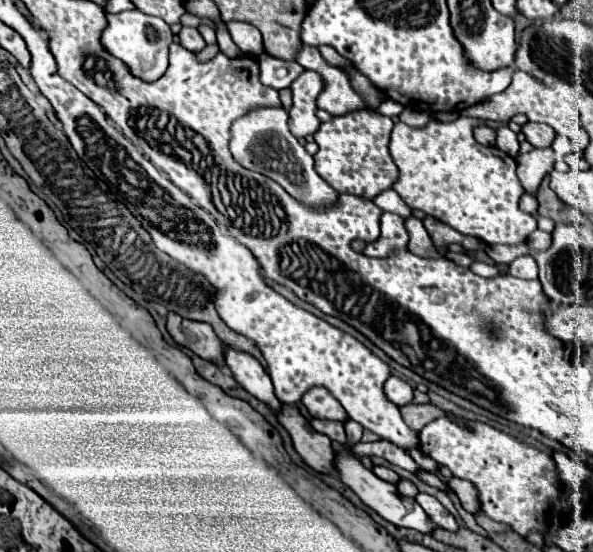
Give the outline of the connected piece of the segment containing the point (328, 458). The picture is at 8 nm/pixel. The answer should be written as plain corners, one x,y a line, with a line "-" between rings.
282,404
282,410
278,410
278,422
288,430
296,452
312,470
326,472
334,468
334,450
330,438
316,432
300,414
298,406

